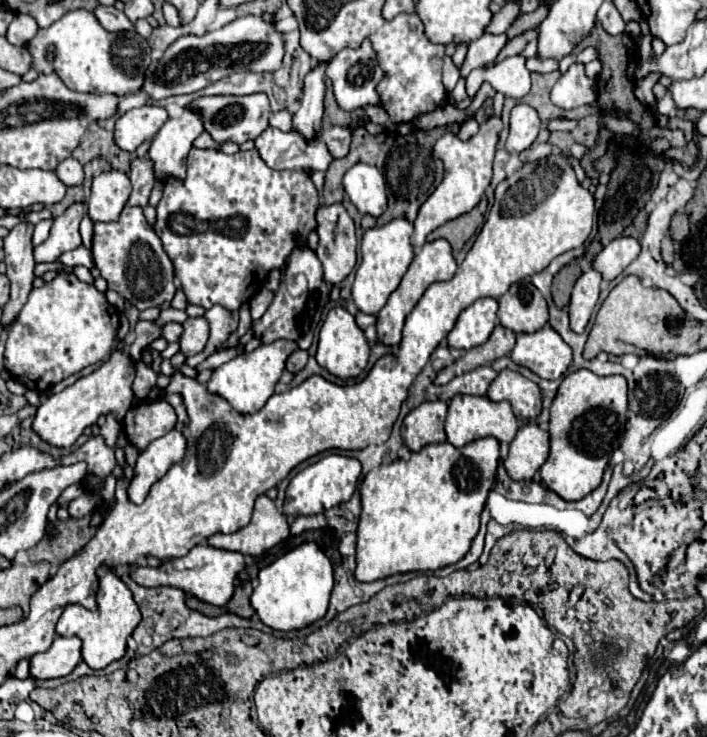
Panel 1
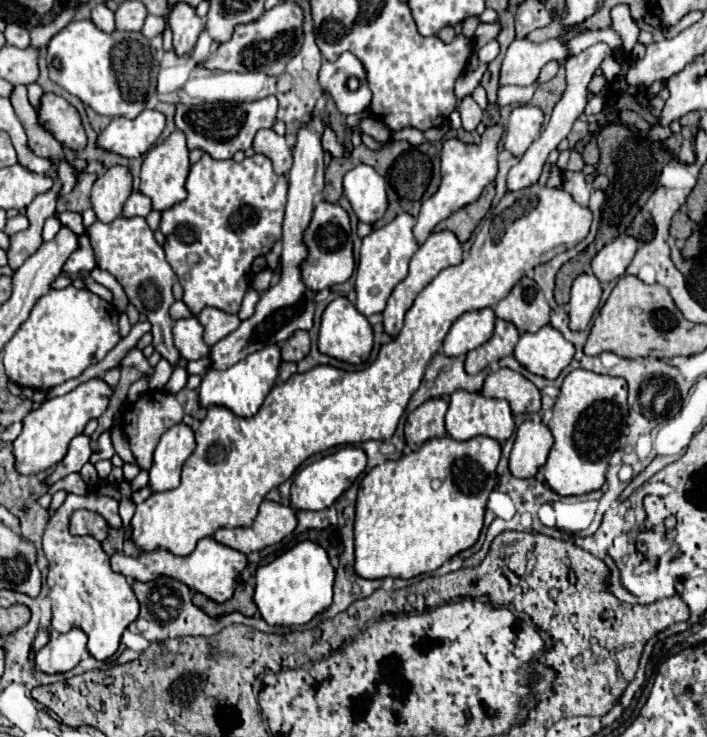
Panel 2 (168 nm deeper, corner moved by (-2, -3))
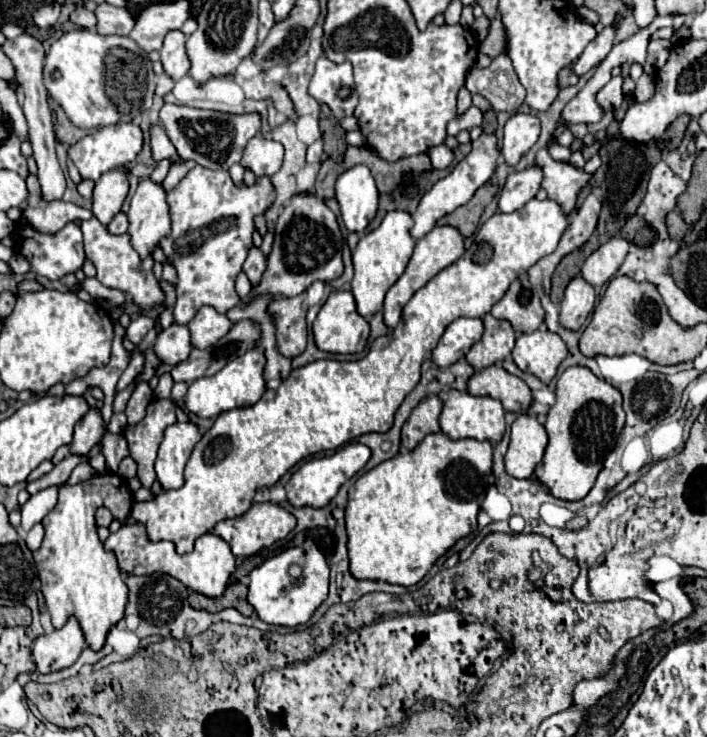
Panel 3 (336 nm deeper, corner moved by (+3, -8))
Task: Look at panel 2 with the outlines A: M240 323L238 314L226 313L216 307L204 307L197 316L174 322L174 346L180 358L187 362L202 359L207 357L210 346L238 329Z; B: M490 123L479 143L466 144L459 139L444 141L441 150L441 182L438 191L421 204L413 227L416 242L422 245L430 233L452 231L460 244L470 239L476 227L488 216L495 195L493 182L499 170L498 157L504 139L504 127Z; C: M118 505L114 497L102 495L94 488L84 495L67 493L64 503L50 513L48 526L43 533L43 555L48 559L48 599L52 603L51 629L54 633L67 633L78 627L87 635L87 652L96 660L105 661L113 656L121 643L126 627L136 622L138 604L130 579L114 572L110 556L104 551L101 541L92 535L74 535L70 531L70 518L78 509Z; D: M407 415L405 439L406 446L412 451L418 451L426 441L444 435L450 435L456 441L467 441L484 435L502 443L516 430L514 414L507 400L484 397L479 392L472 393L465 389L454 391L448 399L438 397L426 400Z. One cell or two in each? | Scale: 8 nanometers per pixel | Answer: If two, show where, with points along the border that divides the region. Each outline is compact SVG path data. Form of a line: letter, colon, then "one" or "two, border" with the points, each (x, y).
A: two, border (197, 316), (197, 321), (203, 329), (202, 338), (209, 346)
B: two, border (492, 184), (490, 183), (473, 201), (444, 218), (433, 231)
C: one
D: two, border (448, 399), (448, 406), (444, 415), (444, 425), (447, 434)

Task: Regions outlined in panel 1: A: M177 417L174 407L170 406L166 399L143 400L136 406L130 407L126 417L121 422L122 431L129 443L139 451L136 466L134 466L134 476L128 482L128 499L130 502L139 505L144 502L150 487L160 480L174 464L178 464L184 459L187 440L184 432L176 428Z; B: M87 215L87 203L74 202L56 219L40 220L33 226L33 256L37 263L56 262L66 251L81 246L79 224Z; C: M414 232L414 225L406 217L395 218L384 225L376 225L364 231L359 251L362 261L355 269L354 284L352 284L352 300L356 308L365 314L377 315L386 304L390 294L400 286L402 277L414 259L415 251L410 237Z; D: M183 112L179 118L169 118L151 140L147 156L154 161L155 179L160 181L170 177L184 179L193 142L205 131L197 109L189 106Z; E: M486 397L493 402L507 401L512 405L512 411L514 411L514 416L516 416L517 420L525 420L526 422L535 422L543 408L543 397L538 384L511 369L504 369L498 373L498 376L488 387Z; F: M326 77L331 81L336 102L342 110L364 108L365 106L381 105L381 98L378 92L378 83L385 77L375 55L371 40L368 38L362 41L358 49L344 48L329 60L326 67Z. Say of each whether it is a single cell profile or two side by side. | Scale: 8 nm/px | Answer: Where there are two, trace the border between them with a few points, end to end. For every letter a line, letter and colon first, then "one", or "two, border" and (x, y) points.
A: two, border (175, 428), (153, 439), (139, 452)
B: two, border (53, 219), (48, 235), (33, 247)
C: one
D: one
E: one
F: one

